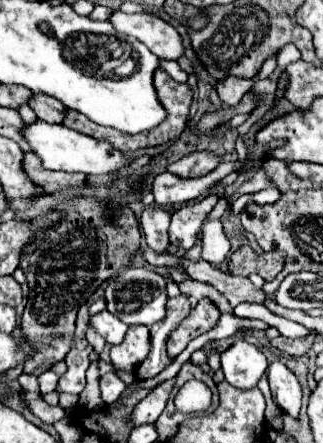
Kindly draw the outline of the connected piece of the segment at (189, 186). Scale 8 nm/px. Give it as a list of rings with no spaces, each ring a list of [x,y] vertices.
[[[223,162],[213,172],[199,178],[179,178],[171,172],[161,172],[153,180],[153,196],[159,206],[175,206],[183,202],[191,202],[203,198],[211,192],[215,184],[219,184],[227,174],[243,168],[243,162]]]

